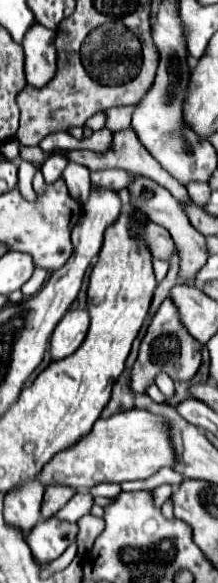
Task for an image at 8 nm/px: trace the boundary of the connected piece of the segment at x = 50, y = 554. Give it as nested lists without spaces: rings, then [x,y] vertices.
[[[49,518],[49,520],[37,522],[25,534],[25,540],[35,560],[41,564],[47,564],[51,560],[57,560],[65,552],[65,548],[71,544],[75,534],[77,534],[77,524]]]

